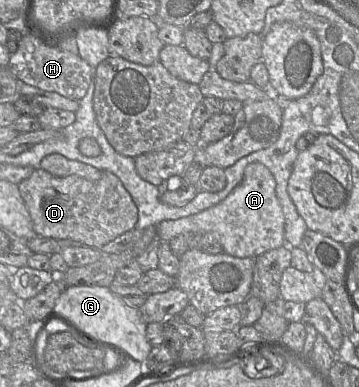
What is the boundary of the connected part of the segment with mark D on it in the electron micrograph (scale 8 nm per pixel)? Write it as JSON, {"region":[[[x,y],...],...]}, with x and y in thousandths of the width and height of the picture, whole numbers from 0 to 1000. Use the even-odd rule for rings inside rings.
{"region":[[[117,434],[50,475],[53,499],[84,553],[103,610],[198,618],[276,643],[331,607],[376,589],[384,540],[331,460],[281,442],[281,460],[251,468],[198,452],[156,457]]]}

